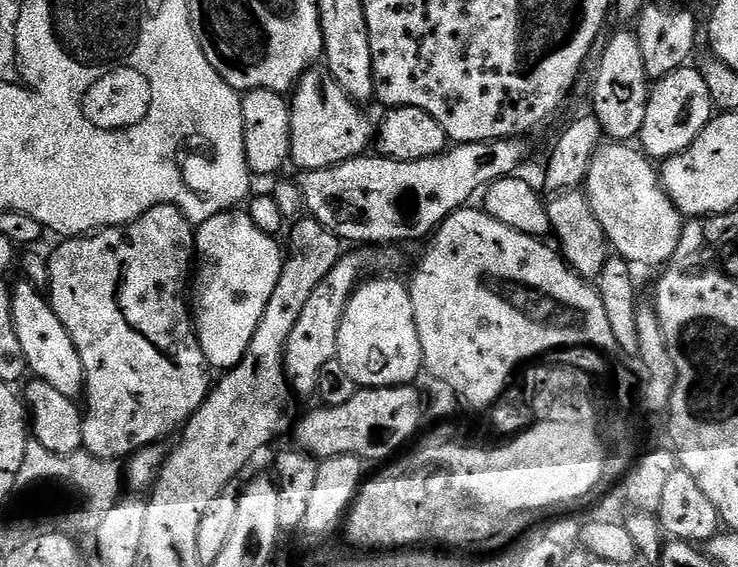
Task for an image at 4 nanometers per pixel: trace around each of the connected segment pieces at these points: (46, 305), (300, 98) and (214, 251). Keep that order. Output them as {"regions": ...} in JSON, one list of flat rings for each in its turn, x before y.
{"regions":[[[21,282,12,293,12,325,14,334,18,334,18,342,22,342,22,354,27,371,35,379,46,382,58,390,58,394,76,398,84,391,84,367,82,358,78,358,78,350,74,342,70,342,70,334,66,334,66,326,58,322,58,314,54,314,51,303,45,293,33,284]],[[326,70,316,71,305,72,290,96,290,160,304,172,329,168,365,155,374,140,374,124,368,121,361,105,351,100]],[[229,210,219,212,204,224,195,229,196,255,194,257,194,323,196,337,202,346,202,354,206,354,206,362,213,369,227,370,237,368,254,338,254,330,258,330,258,322,262,322,262,314,266,310,266,302,270,302,270,294,278,284,278,274,282,274,285,253,276,243,277,237,267,236,248,217,247,211]]]}

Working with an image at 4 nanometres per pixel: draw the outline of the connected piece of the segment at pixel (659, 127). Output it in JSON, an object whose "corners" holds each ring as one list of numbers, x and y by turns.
{"corners":[[685,66,674,70,651,85,646,118,638,137,639,147,653,161,668,160,690,147,694,138,698,138,698,134,702,134,704,127,711,122,713,115,710,90,706,90,706,78,702,78,699,67]]}

